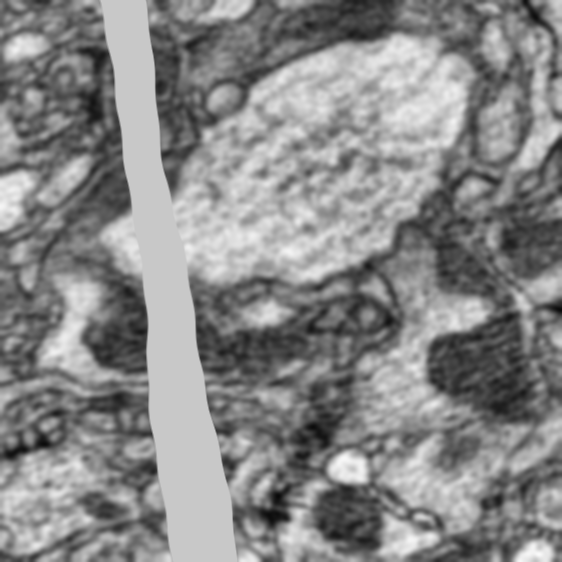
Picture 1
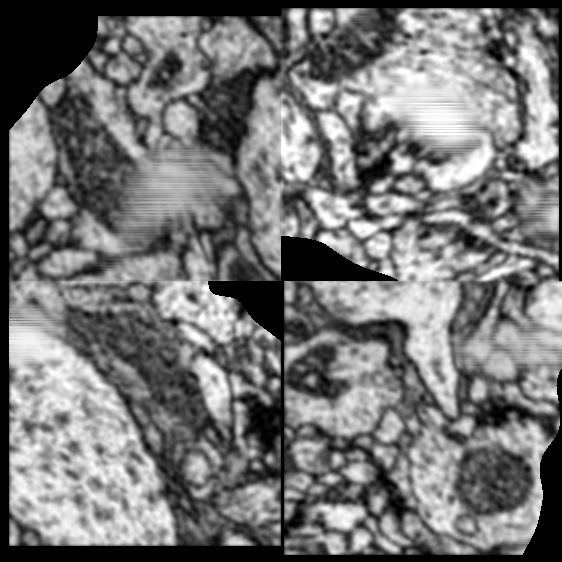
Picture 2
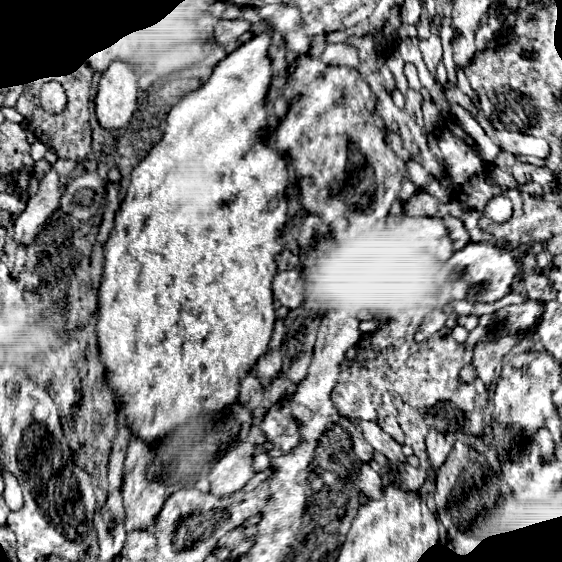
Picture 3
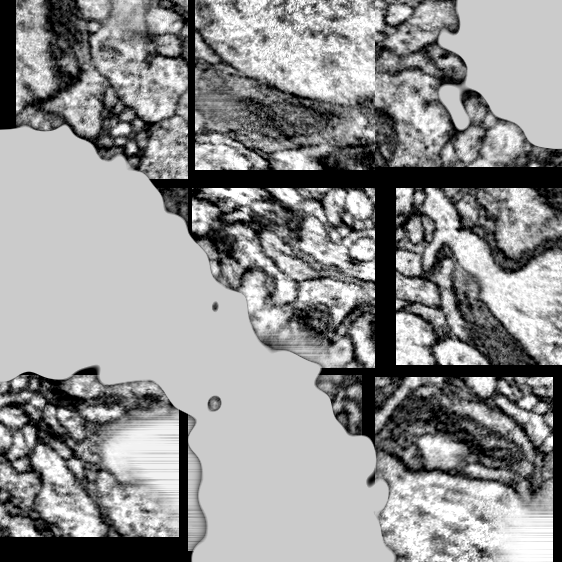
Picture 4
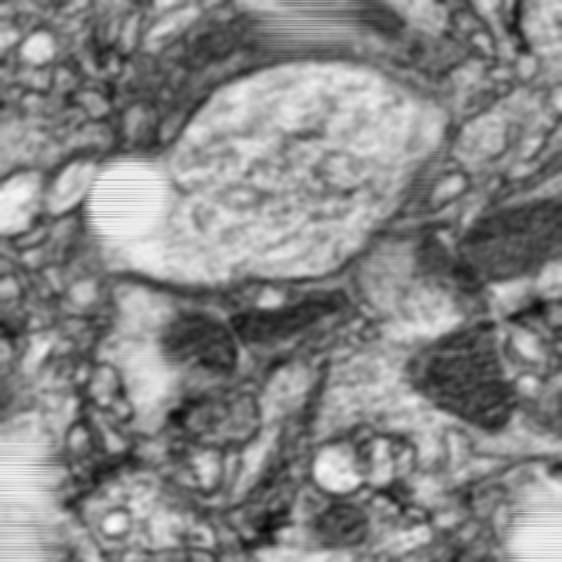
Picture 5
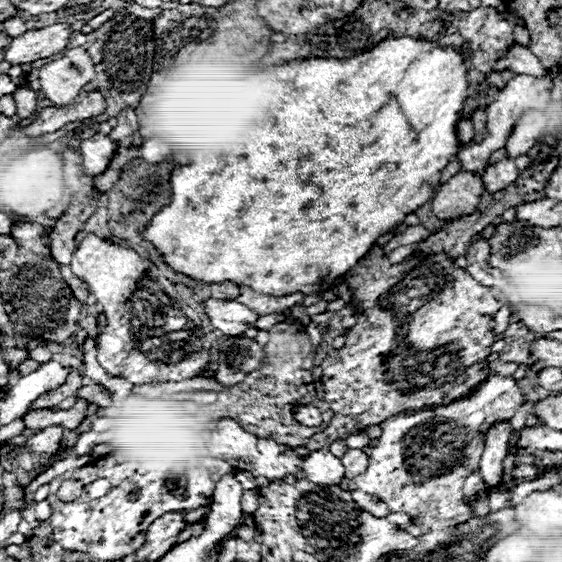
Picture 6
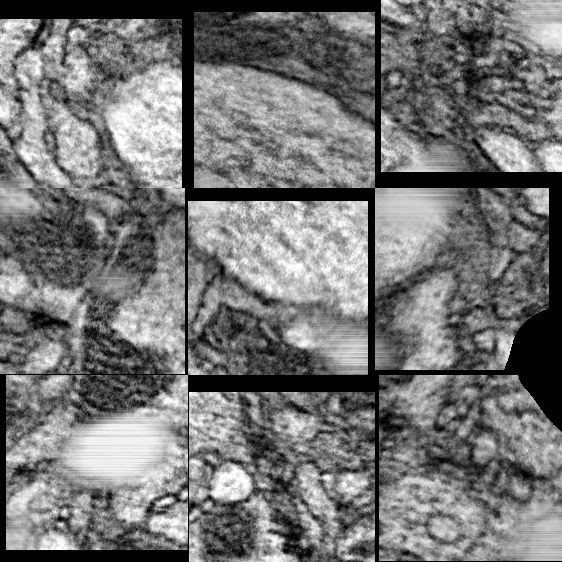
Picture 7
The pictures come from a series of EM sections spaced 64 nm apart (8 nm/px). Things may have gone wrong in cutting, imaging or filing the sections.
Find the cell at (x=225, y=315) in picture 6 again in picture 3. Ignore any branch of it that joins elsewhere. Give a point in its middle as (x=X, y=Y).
(x=288, y=287)

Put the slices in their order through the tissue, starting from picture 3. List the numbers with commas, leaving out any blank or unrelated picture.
3, 2, 4, 5, 7, 1, 6

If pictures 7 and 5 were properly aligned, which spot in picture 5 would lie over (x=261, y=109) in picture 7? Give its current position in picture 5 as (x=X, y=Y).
(x=286, y=110)

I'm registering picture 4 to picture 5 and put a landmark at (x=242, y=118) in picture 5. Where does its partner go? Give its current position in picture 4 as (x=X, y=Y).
(x=261, y=46)

